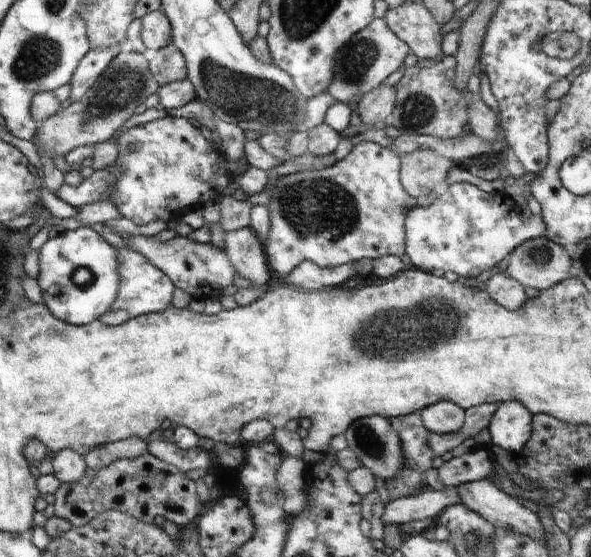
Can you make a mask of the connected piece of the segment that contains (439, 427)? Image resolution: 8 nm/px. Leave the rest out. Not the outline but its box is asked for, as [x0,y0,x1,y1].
[418,400,467,434]

